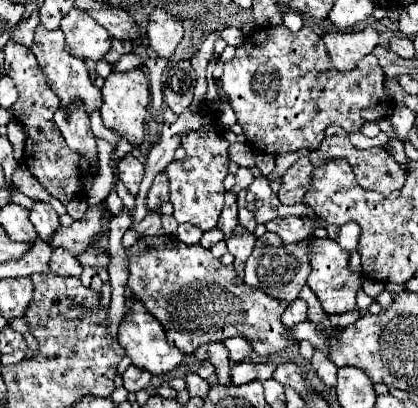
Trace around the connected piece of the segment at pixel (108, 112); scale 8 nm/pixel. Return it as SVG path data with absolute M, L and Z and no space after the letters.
M141 68L129 72L111 72L101 88L101 98L103 98L103 106L101 106L103 124L117 130L121 136L125 136L134 148L140 146L145 136L145 120L147 120L147 106L149 106L147 74Z

